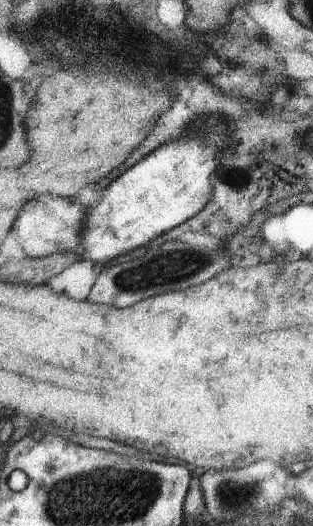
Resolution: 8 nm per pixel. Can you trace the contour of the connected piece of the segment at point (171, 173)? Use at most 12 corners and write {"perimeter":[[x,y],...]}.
{"perimeter":[[205,116],[90,206],[82,260],[113,262],[197,216],[235,134]]}

